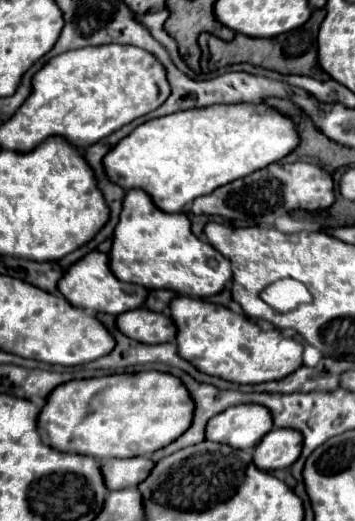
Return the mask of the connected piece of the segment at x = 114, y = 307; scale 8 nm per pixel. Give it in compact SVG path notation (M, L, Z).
M91 251L89 255L85 255L77 263L73 263L67 269L67 273L63 275L63 279L59 281L59 291L69 299L69 303L73 303L75 307L87 309L91 315L95 315L95 313L121 315L123 311L137 309L145 303L147 293L149 293L141 285L119 281L109 267L109 255L105 255L101 251Z

